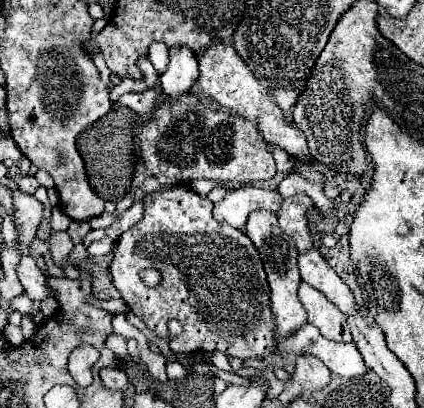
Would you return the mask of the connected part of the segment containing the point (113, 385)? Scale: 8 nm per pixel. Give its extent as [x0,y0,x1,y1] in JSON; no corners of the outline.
[101,368,129,390]

